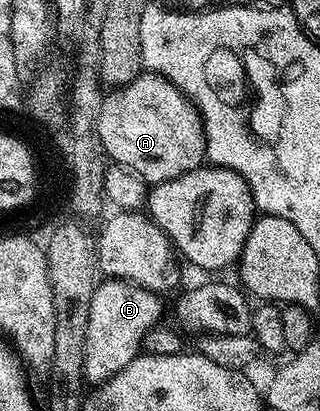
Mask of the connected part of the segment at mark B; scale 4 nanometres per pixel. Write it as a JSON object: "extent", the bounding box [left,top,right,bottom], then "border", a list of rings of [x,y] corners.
{"extent":[84,278,164,387],"border":[[[104,278],[97,285],[94,300],[90,300],[90,324],[86,324],[84,349],[84,381],[89,387],[103,386],[140,355],[146,332],[163,319],[160,317],[164,314],[164,301],[159,294],[117,278]]]}

